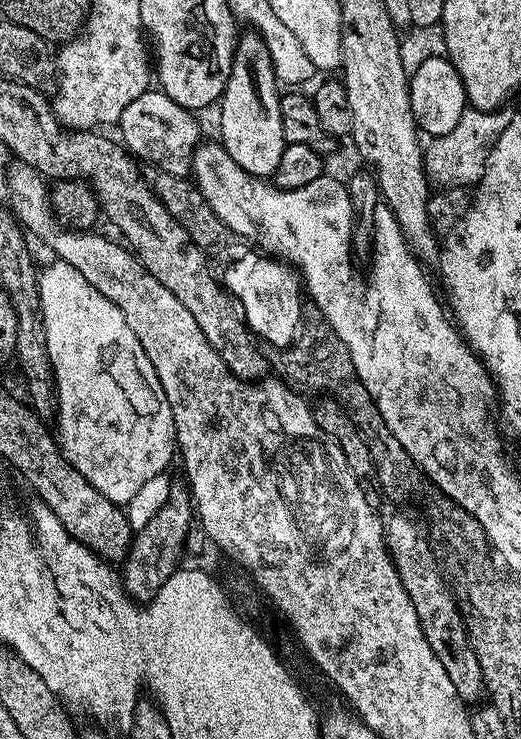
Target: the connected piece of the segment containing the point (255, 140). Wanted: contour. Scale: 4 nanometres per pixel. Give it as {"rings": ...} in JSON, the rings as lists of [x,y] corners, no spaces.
{"rings":[[[248,30],[237,39],[236,52],[232,55],[230,78],[224,94],[218,101],[220,108],[220,136],[225,150],[242,170],[251,176],[268,178],[280,164],[286,145],[280,117],[281,93],[276,92],[278,81],[272,70],[264,40],[254,30]]]}

